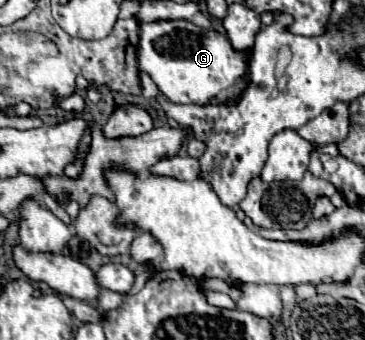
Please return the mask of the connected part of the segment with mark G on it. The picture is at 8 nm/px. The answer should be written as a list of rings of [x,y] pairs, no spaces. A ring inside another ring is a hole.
[[[178,19],[178,21],[156,21],[156,23],[142,23],[140,25],[140,47],[138,47],[138,67],[140,71],[148,73],[152,77],[152,81],[158,85],[158,89],[172,101],[172,103],[178,103],[178,105],[230,105],[230,103],[238,103],[238,99],[242,97],[242,93],[246,91],[248,87],[248,61],[250,61],[250,53],[248,51],[236,51],[230,43],[228,43],[228,37],[214,31],[214,29],[204,29],[204,27],[198,27],[190,21],[184,21],[184,19]]]

